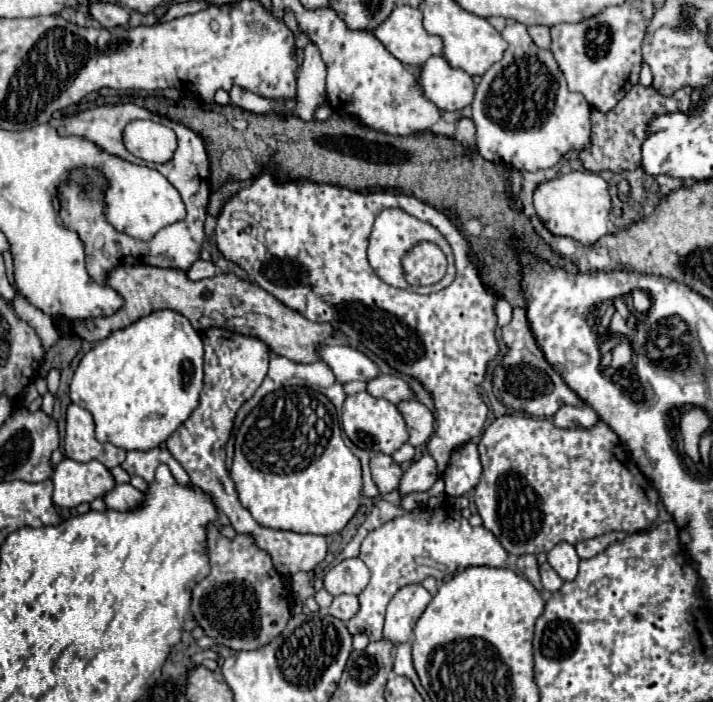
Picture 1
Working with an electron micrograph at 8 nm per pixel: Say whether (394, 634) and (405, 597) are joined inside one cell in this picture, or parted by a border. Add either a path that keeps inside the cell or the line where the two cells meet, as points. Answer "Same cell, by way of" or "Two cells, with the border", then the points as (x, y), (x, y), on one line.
Same cell, by way of (391, 624), (397, 599)

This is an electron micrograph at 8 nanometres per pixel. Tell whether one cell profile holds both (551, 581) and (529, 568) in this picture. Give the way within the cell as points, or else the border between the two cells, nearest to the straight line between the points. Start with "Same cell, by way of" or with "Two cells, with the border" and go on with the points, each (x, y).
Two cells, with the border (540, 561), (539, 575), (541, 578), (544, 594)

